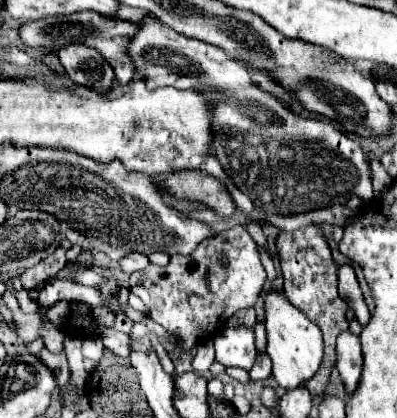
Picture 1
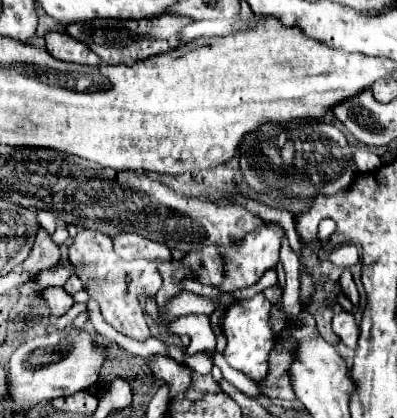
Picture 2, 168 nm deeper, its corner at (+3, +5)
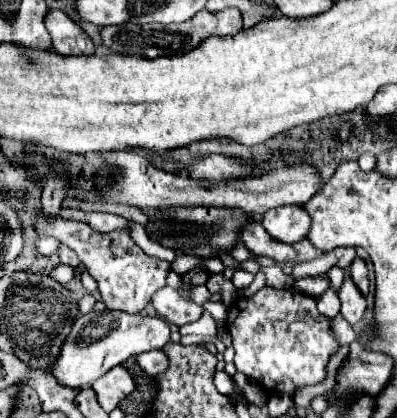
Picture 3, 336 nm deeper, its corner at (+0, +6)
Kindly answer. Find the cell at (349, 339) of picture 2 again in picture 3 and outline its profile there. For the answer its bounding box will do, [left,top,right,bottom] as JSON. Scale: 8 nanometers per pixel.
[338,276,366,324]

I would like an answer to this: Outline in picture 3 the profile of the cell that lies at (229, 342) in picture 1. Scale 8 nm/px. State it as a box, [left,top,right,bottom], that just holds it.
[228,286,338,394]

